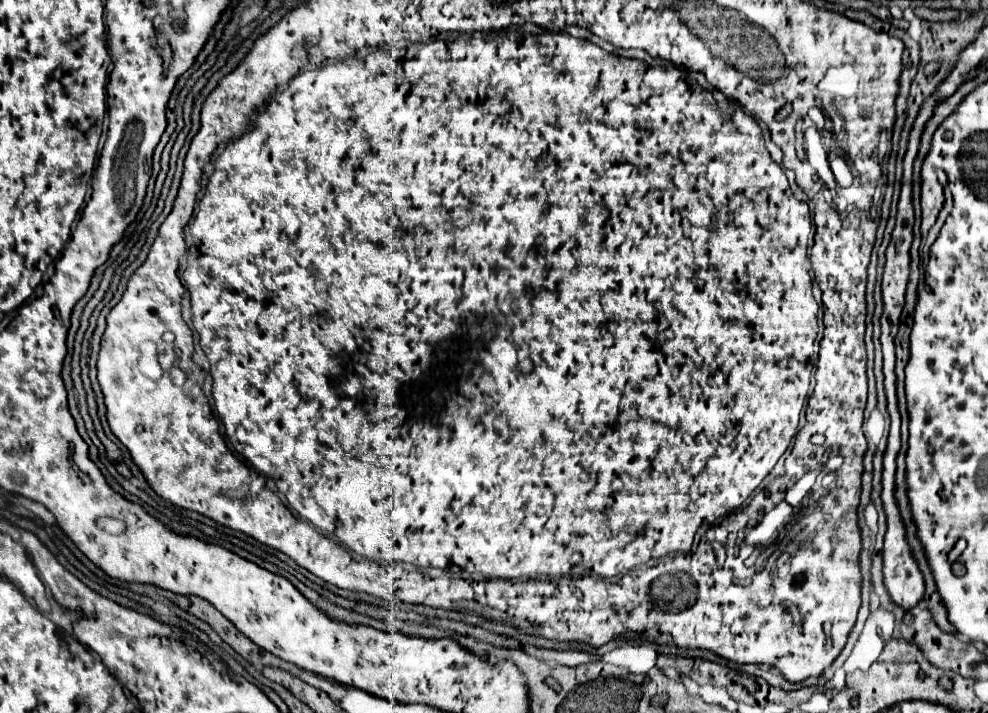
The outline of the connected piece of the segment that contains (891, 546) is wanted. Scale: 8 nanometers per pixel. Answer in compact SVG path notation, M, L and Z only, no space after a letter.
M887 516L883 574L887 592L897 606L909 610L923 598L925 580L905 538L905 524L901 516Z

